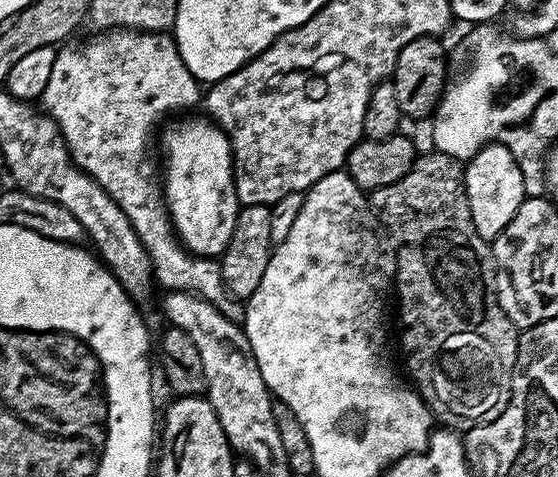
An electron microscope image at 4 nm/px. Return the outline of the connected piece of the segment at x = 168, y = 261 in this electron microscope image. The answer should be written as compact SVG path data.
M107 29L93 34L91 41L83 43L79 49L58 49L56 63L48 87L44 87L40 98L41 108L47 117L58 124L64 143L70 152L70 160L89 175L128 215L142 246L148 251L154 268L154 280L163 290L176 293L195 293L200 299L212 303L224 315L239 323L246 320L246 307L239 298L230 296L224 287L222 266L217 260L199 257L190 252L178 239L170 210L166 208L164 181L160 176L160 165L150 158L150 144L155 144L160 126L169 113L182 115L199 108L204 97L203 86L194 78L192 71L184 67L173 36L166 31L143 31L140 29Z

